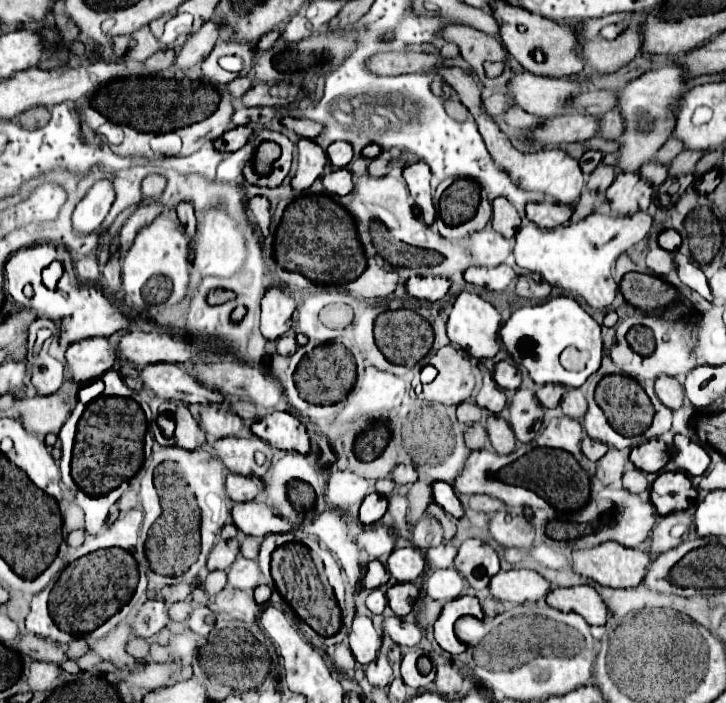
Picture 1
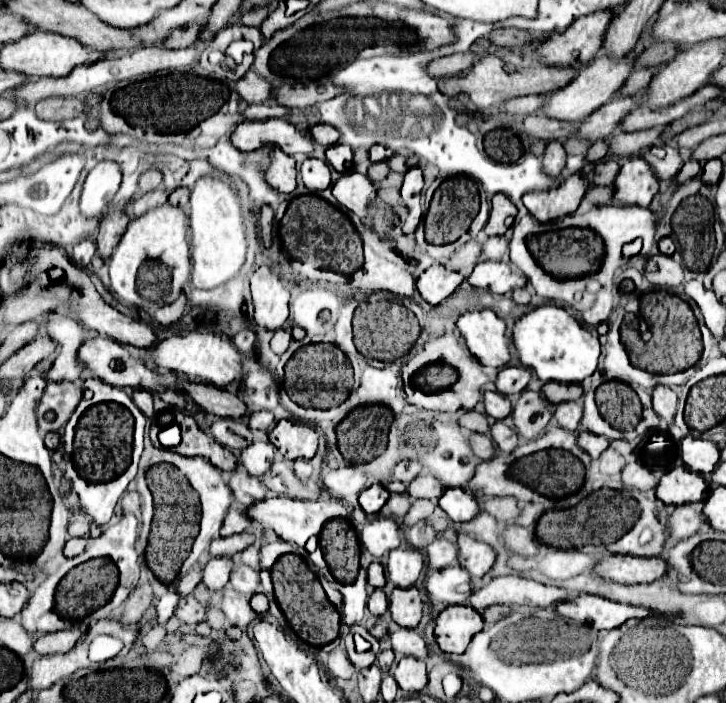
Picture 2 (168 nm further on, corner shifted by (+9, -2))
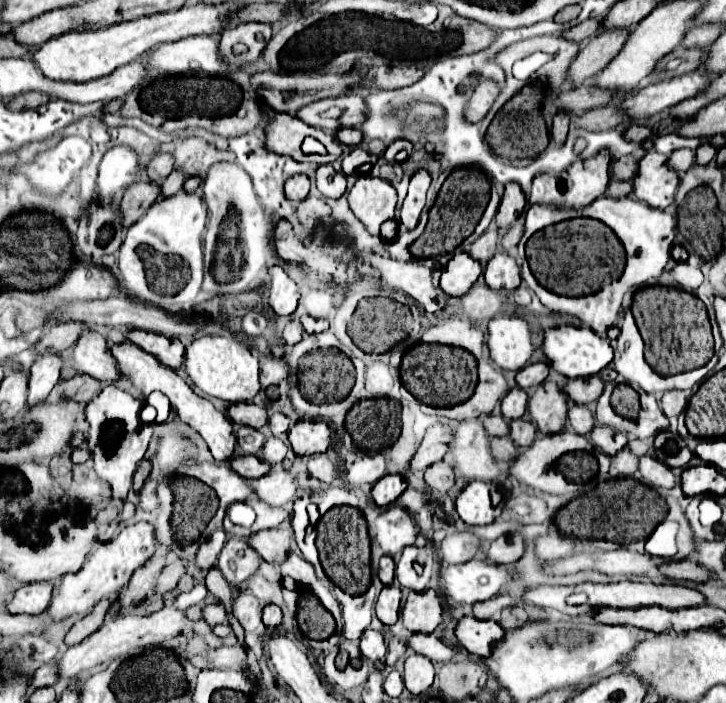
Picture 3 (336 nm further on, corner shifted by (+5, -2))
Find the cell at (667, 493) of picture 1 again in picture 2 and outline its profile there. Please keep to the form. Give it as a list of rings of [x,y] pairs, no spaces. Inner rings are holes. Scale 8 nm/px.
[[[677,467],[665,473],[655,491],[657,499],[661,499],[665,505],[685,505],[703,501],[705,493],[709,493],[707,481],[685,467]]]

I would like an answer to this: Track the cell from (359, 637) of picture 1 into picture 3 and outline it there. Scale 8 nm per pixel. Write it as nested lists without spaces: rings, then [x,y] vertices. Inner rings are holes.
[[[367,629],[363,635],[361,635],[361,653],[373,661],[379,661],[385,657],[385,651],[387,651],[387,645],[383,641],[383,635],[379,631],[373,631],[373,629]]]

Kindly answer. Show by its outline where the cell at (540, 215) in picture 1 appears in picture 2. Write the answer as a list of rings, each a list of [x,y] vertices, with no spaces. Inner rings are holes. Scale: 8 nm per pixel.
[[[577,173],[565,179],[559,187],[549,189],[549,195],[537,193],[537,199],[533,199],[533,195],[527,193],[523,203],[539,223],[547,223],[573,213],[575,207],[579,207],[577,199],[583,199],[581,195],[585,195],[585,189],[587,181]]]

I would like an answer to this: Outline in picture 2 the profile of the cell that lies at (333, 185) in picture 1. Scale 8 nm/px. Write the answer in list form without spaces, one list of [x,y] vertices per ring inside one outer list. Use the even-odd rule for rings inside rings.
[[[343,173],[331,185],[333,197],[341,207],[357,213],[359,217],[367,217],[367,203],[375,195],[375,185],[361,173]]]

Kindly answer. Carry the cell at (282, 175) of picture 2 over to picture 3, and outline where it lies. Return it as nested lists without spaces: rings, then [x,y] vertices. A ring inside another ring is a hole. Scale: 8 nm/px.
[[[297,177],[297,179],[289,179],[287,183],[285,183],[285,195],[287,195],[287,199],[291,199],[291,201],[303,201],[305,197],[307,197],[307,187],[301,187],[301,185],[307,185],[309,183],[309,179],[307,177]]]

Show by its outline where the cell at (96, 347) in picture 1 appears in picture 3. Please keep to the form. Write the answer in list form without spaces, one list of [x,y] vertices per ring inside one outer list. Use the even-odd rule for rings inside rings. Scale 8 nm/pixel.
[[[125,343],[125,347],[111,347],[111,351],[113,351],[113,357],[117,359],[117,367],[123,371],[123,375],[127,379],[131,379],[135,383],[135,387],[145,389],[145,395],[149,395],[153,391],[161,391],[163,395],[169,397],[171,407],[179,413],[181,421],[189,423],[193,429],[197,429],[201,433],[201,437],[207,441],[207,445],[217,461],[227,461],[227,459],[235,457],[237,439],[233,435],[233,423],[221,411],[217,411],[207,399],[195,395],[193,389],[173,369],[161,365],[153,355],[141,351],[133,343]]]

